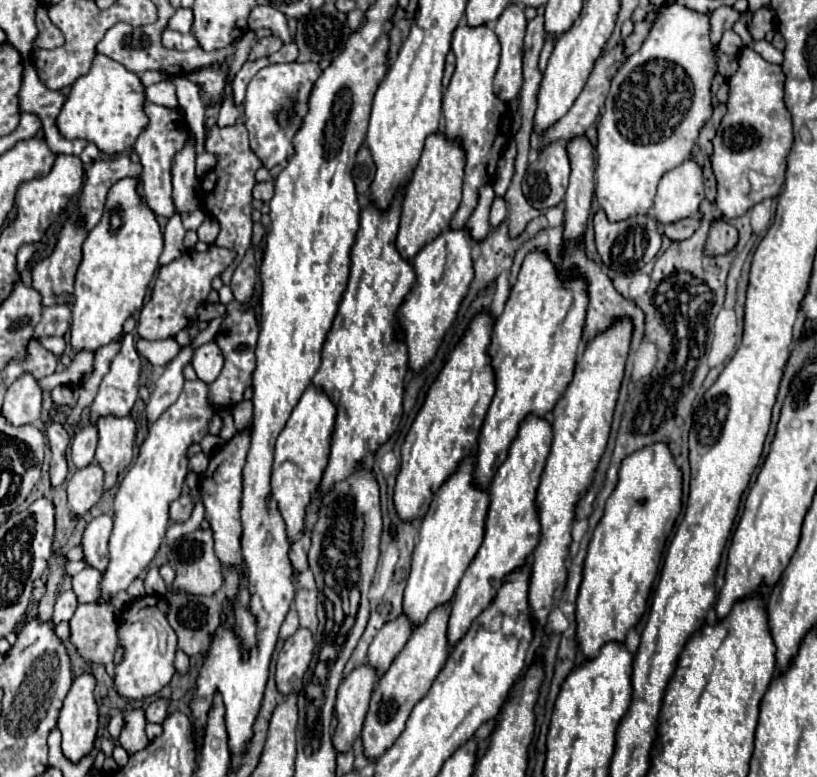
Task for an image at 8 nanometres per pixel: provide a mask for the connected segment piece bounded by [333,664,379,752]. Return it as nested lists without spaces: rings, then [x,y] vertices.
[[[361,664],[341,682],[335,704],[335,716],[339,724],[333,736],[333,746],[339,752],[347,752],[361,734],[377,680],[377,672],[369,664]]]

